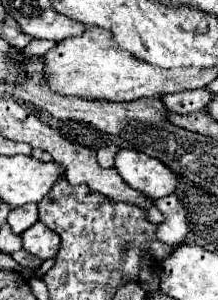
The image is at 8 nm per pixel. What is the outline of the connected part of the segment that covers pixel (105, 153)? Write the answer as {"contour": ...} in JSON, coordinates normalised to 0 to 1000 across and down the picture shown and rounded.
{"contour":[[[463,490],[445,503],[445,530],[454,530],[454,550],[463,557],[518,557],[518,523],[528,523],[537,497],[509,497],[509,490]]]}

